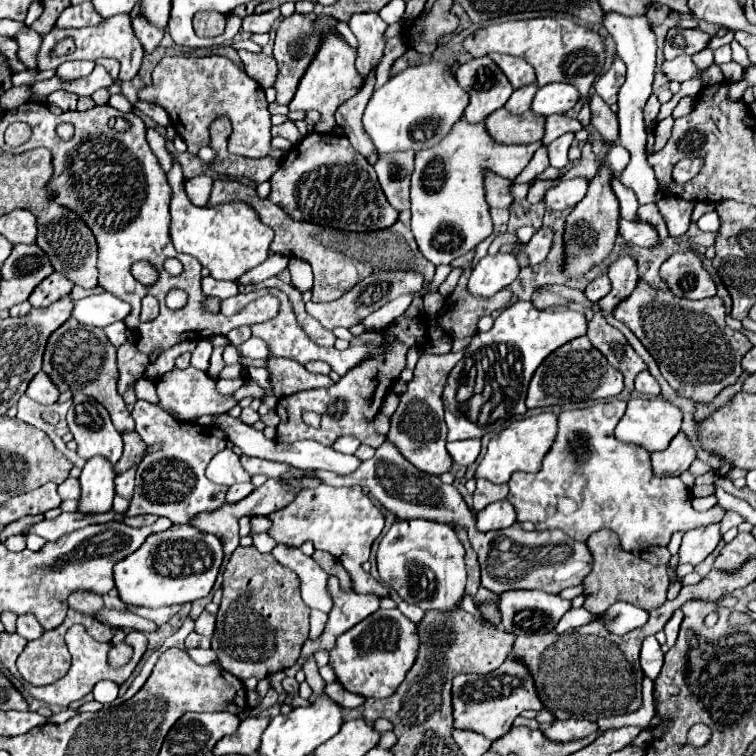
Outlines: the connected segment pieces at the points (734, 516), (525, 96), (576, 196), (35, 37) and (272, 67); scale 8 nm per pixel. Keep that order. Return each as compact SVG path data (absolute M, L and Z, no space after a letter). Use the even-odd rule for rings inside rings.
M725 512L723 520L719 522L719 526L721 526L721 534L727 532L729 528L733 528L733 526L739 526L741 522L743 522L743 518L741 518L737 512Z
M535 84L525 86L521 90L515 90L503 108L507 108L507 112L511 112L511 114L523 114L523 112L529 110L535 92L537 92L537 86Z
M573 178L573 180L563 180L559 182L555 188L551 188L543 202L547 206L547 210L565 210L565 208L573 208L587 192L589 182L585 178Z
M27 30L27 32L19 32L17 38L19 44L19 60L27 66L27 68L35 68L35 52L39 48L39 34L35 30Z
M239 50L239 56L245 64L245 72L255 78L263 88L269 88L277 76L277 62L263 54L253 54L247 50Z

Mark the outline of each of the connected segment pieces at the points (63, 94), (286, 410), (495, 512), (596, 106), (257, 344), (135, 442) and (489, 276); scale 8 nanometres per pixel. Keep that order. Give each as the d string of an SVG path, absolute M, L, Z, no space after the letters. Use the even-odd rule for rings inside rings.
M59 90L59 92L49 94L49 104L59 106L63 112L65 110L75 110L77 100L79 100L79 96L73 94L73 92L67 92L67 90Z
M401 316L383 330L383 336L385 336L385 342L379 346L389 350L385 358L375 358L375 360L367 360L367 364L359 364L359 368L353 368L351 372L347 372L331 388L305 390L305 392L297 392L291 396L283 396L277 402L276 407L276 412L280 417L279 426L277 426L277 442L293 444L297 440L309 438L315 442L321 442L323 446L331 446L339 436L349 434L349 436L355 436L373 448L383 444L385 436L379 436L375 432L373 418L379 412L381 402L383 402L385 394L389 392L389 386L399 378L399 374L405 366L407 350L411 346L415 346L417 342L419 344L425 342L425 318L421 316L421 318L409 320L409 318ZM303 412L317 412L321 416L321 426L319 428L307 426L301 418Z
M501 500L501 502L491 502L481 512L477 512L475 528L479 532L489 532L507 528L513 522L515 522L515 508L507 500Z
M593 94L589 100L591 106L591 126L599 130L599 134L605 140L615 140L619 136L619 124L617 124L617 114L609 110L609 106L603 102L601 96Z
M251 336L241 346L237 346L237 350L241 356L247 356L247 358L267 358L267 344L263 344L263 340L255 336Z
M127 432L127 434L123 434L123 442L125 442L123 456L121 456L119 462L115 464L115 472L117 472L117 474L123 474L127 468L137 466L137 464L143 460L145 450L147 450L145 442L141 440L141 436L139 436L137 432L133 432L133 434Z
M499 252L495 256L485 256L473 268L467 290L471 296L487 298L507 288L517 278L517 274L519 274L519 264L515 254Z

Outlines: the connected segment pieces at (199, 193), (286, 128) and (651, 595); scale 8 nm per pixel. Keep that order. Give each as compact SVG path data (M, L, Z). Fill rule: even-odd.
M195 176L195 178L189 178L185 182L185 192L189 196L189 200L195 204L195 206L205 206L207 204L207 198L209 198L209 192L211 192L211 184L213 180L209 176Z
M285 122L285 124L279 124L279 126L273 126L273 136L281 136L281 138L287 138L291 144L297 144L303 136L299 134L299 130L295 128L293 122Z
M599 530L589 536L587 548L591 550L591 556L593 556L593 568L581 582L583 596L585 596L585 604L583 604L585 610L593 614L601 614L615 602L629 602L643 610L653 610L667 600L665 598L669 588L667 570L665 566L653 566L668 564L671 554L666 547L650 547L642 551L640 556L643 560L641 560L629 552L623 552L615 532Z

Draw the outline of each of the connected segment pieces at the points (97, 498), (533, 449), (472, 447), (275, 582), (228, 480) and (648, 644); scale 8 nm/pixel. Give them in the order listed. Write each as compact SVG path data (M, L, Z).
M101 456L87 460L79 476L81 480L79 508L83 514L103 514L111 510L115 498L113 478L115 478L113 466L107 464L107 460L103 460Z
M543 412L543 414L531 416L531 418L513 422L509 428L505 428L501 434L495 434L489 440L487 454L475 472L475 479L485 478L493 484L505 484L509 480L509 476L517 470L537 472L543 456L549 452L549 448L555 440L555 432L557 432L557 416L551 412Z
M461 440L461 442L447 442L447 452L451 454L453 462L469 466L477 460L481 450L481 440Z
M237 546L223 572L223 598L217 612L217 628L211 636L211 650L217 654L221 666L239 680L247 680L251 676L263 680L265 676L285 670L297 662L301 646L309 638L309 610L311 608L301 600L299 578L293 570L279 564L273 554L261 554L255 546Z
M229 448L213 456L213 460L207 466L207 476L211 478L211 482L223 484L223 486L233 486L233 484L251 480L251 476L243 470L239 462L239 456Z
M649 636L649 638L645 638L643 648L641 648L641 668L643 668L643 672L651 680L655 680L657 674L659 674L659 670L661 670L661 666L663 666L661 646L659 646L659 642L657 642L655 636Z

